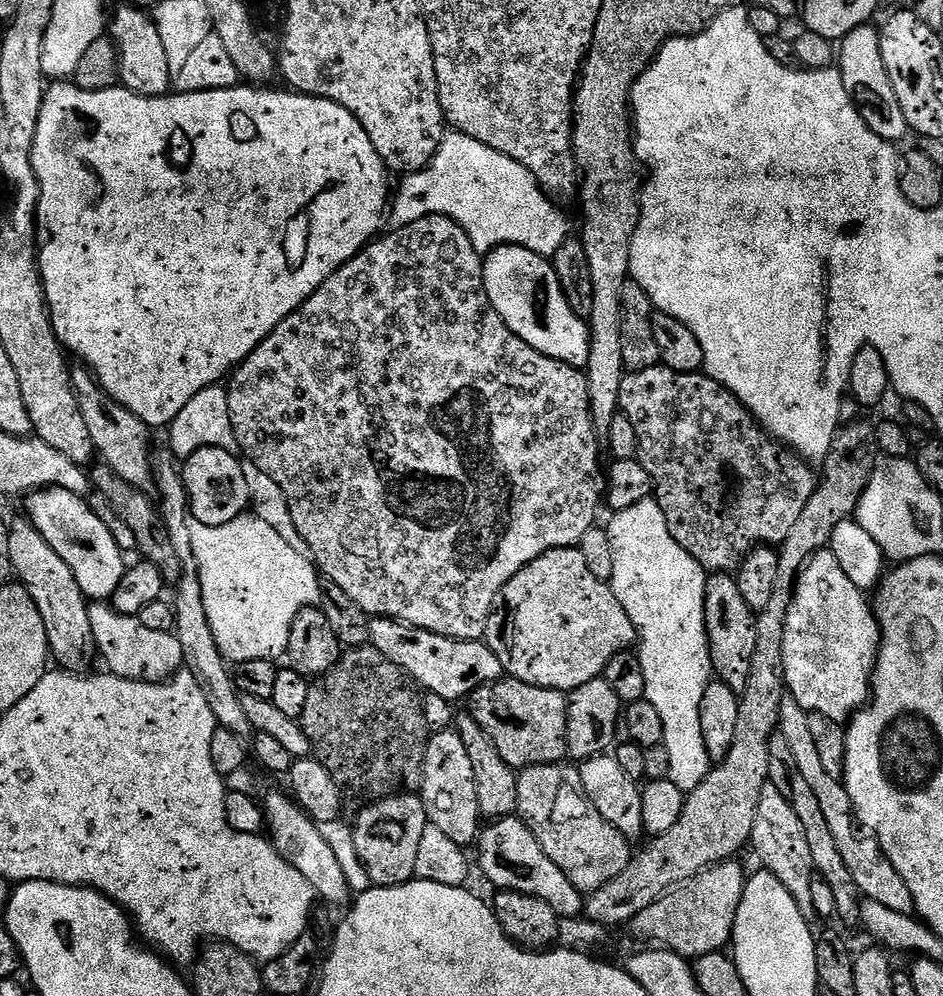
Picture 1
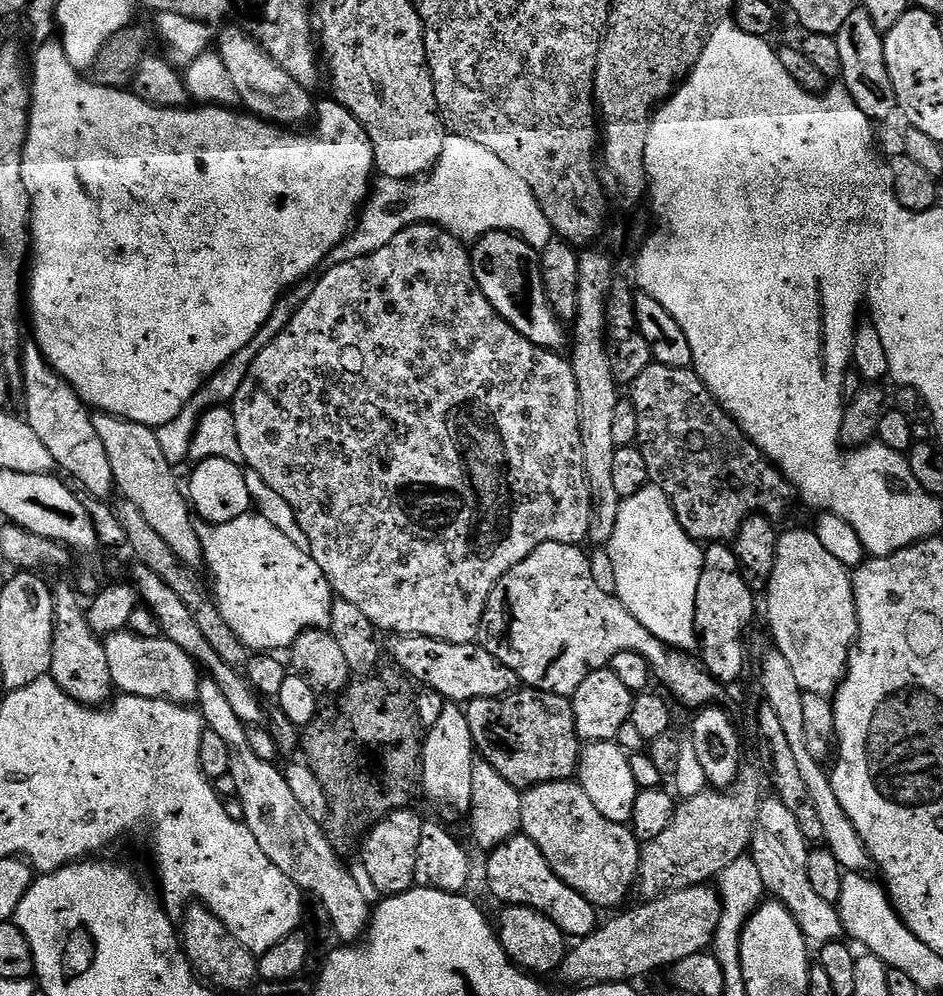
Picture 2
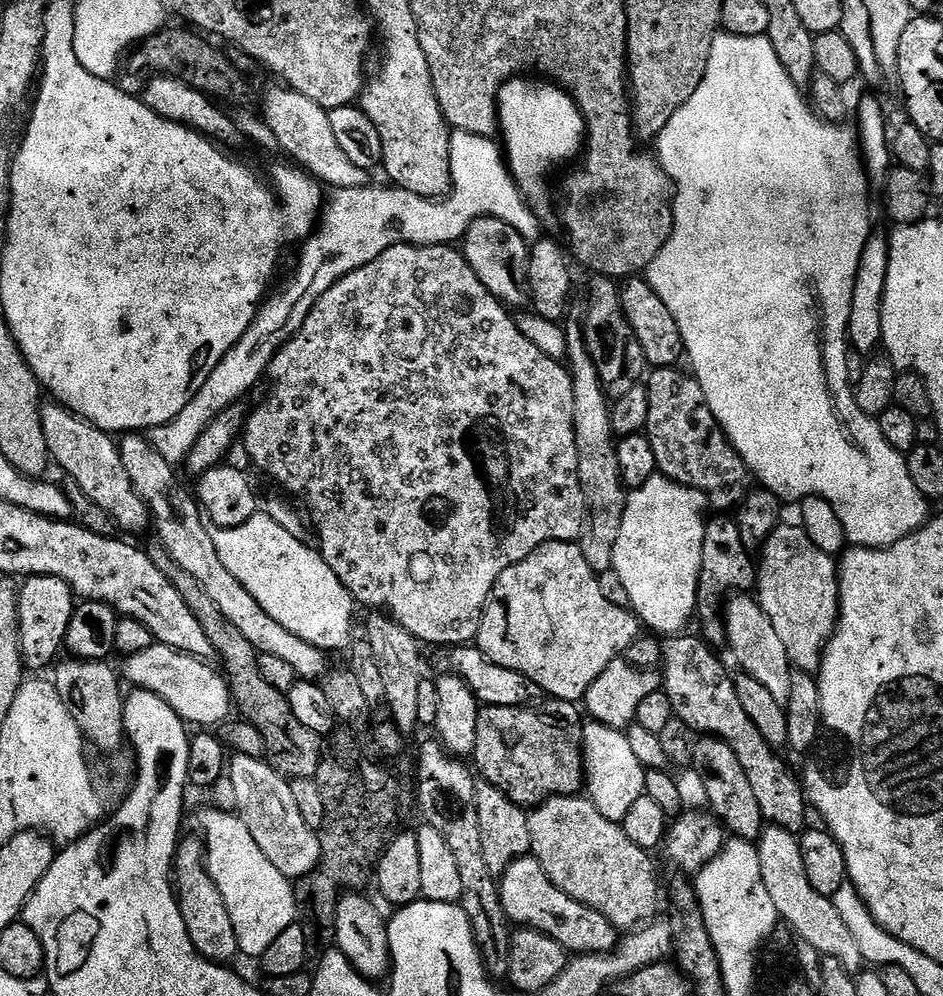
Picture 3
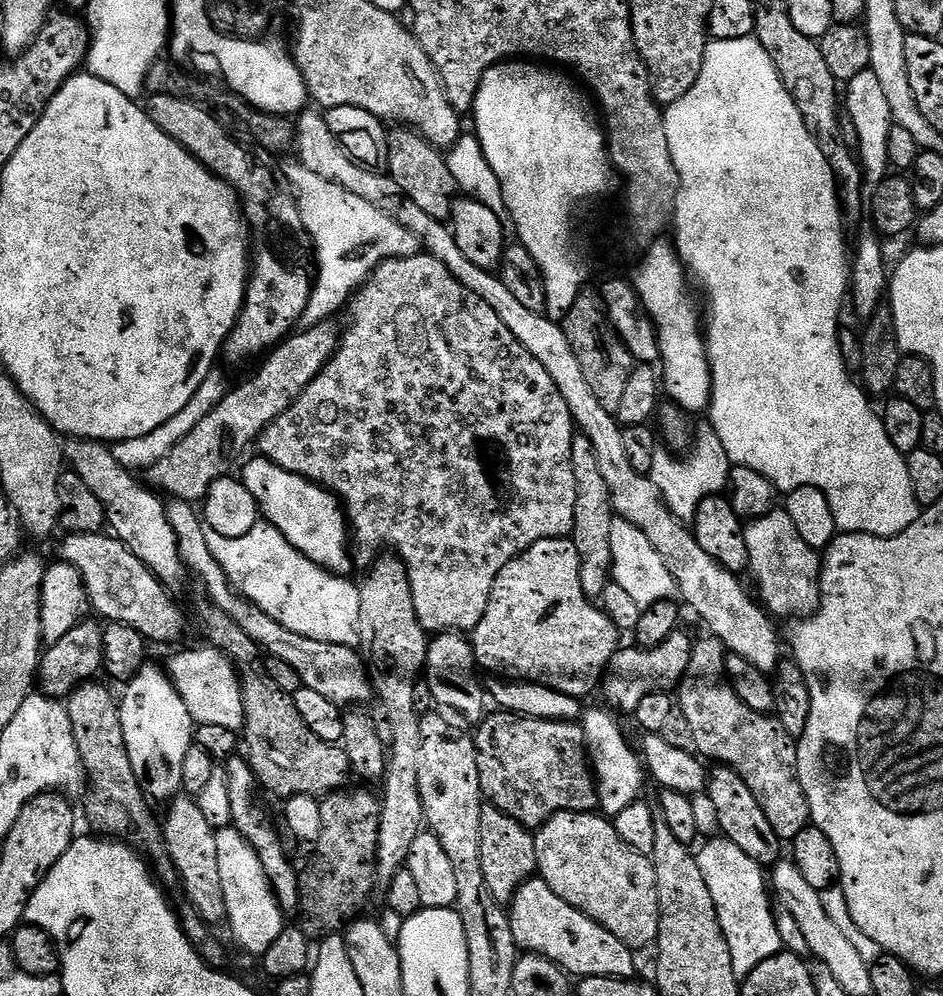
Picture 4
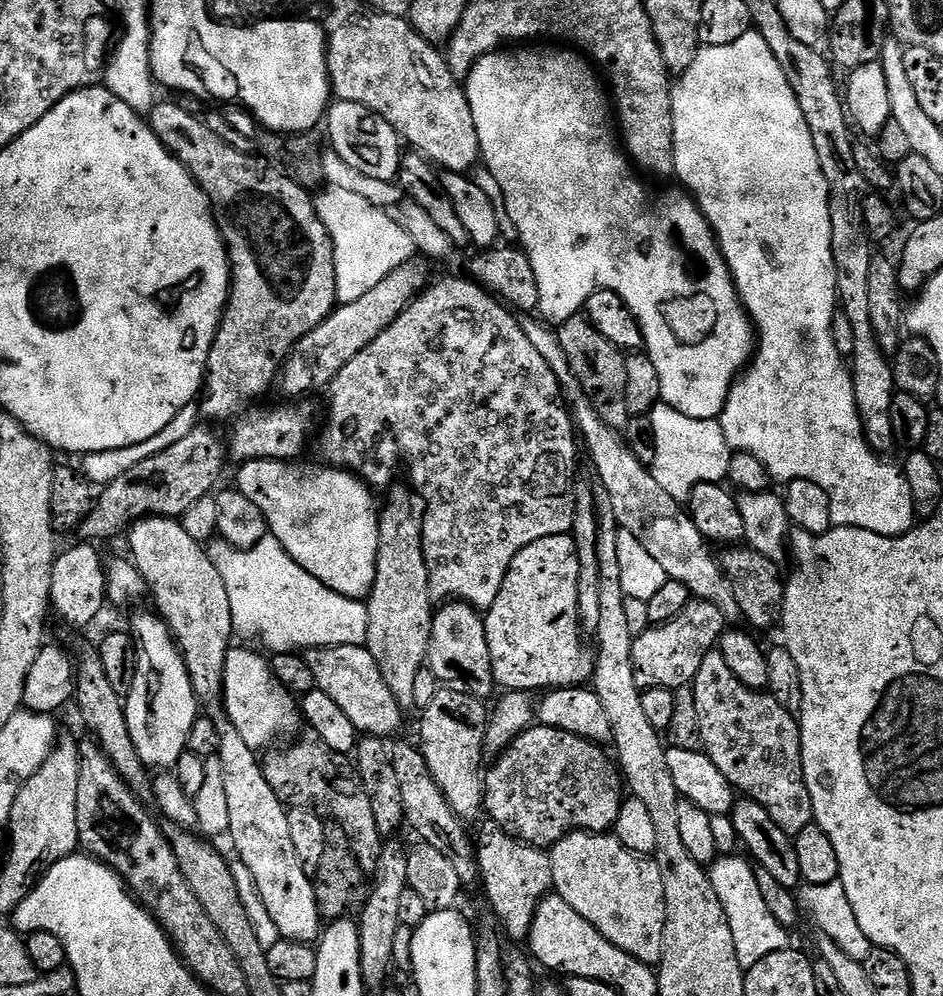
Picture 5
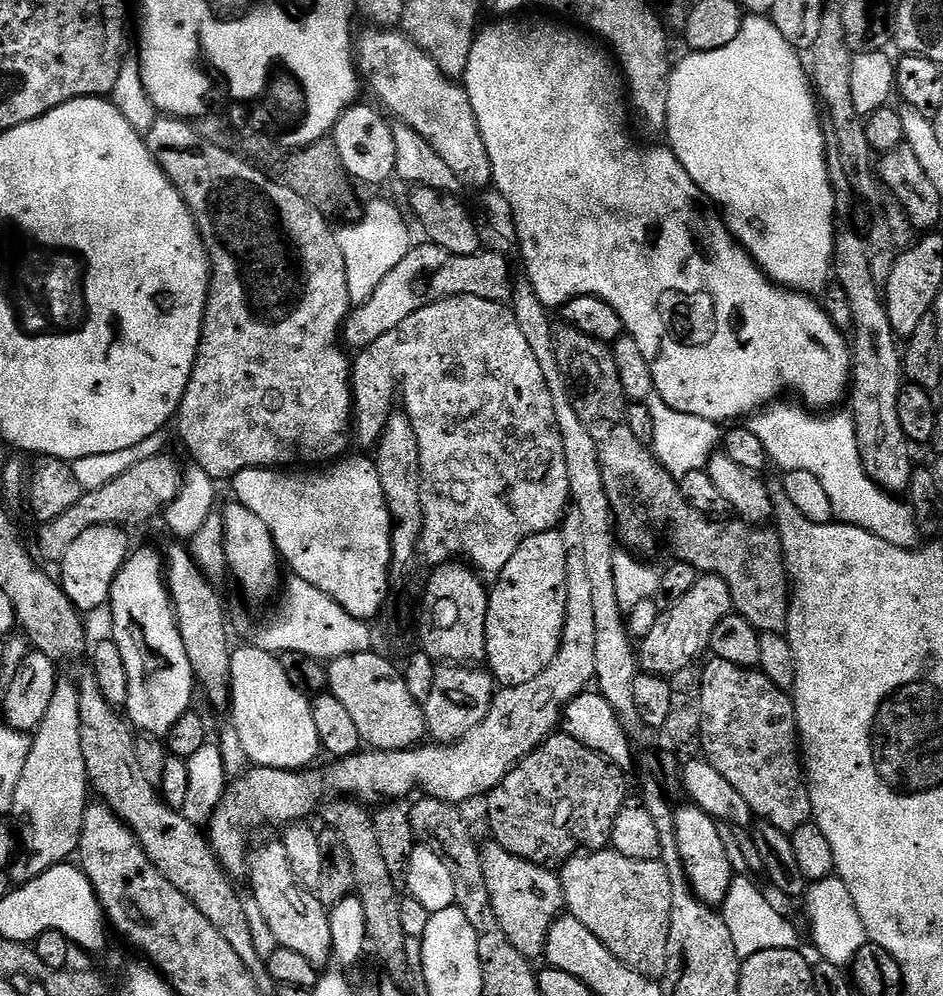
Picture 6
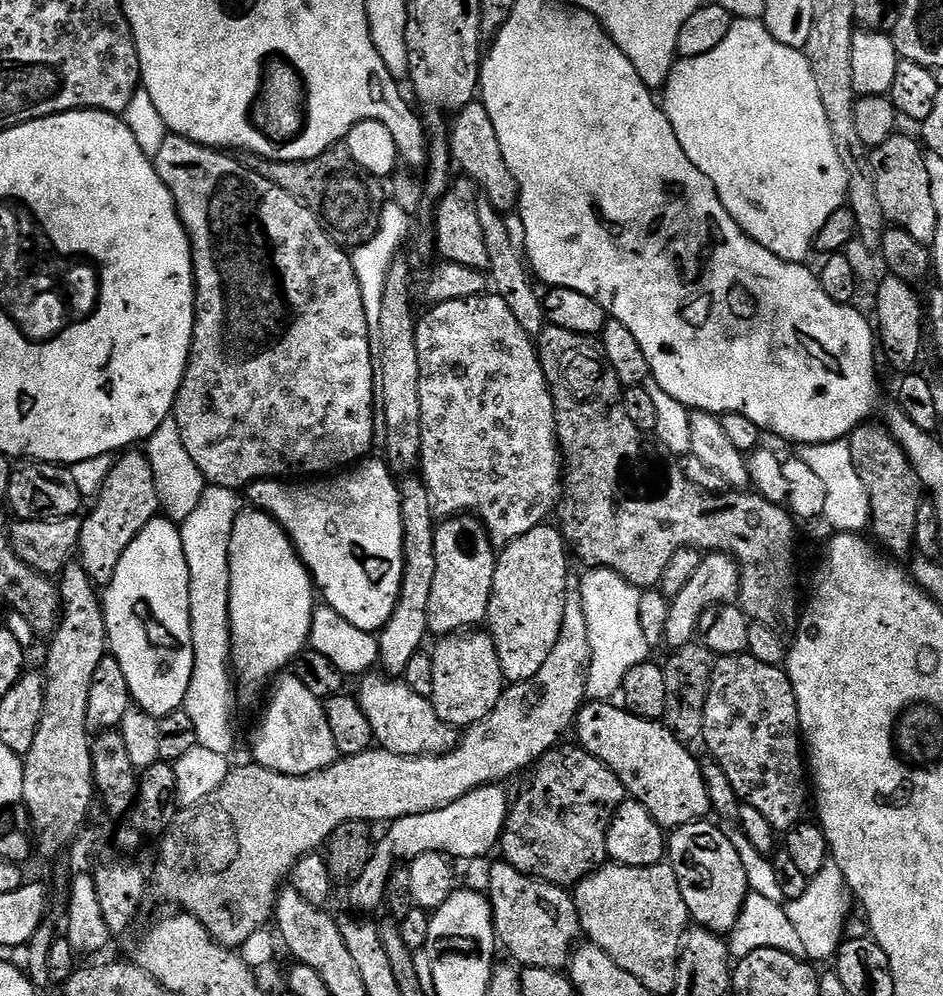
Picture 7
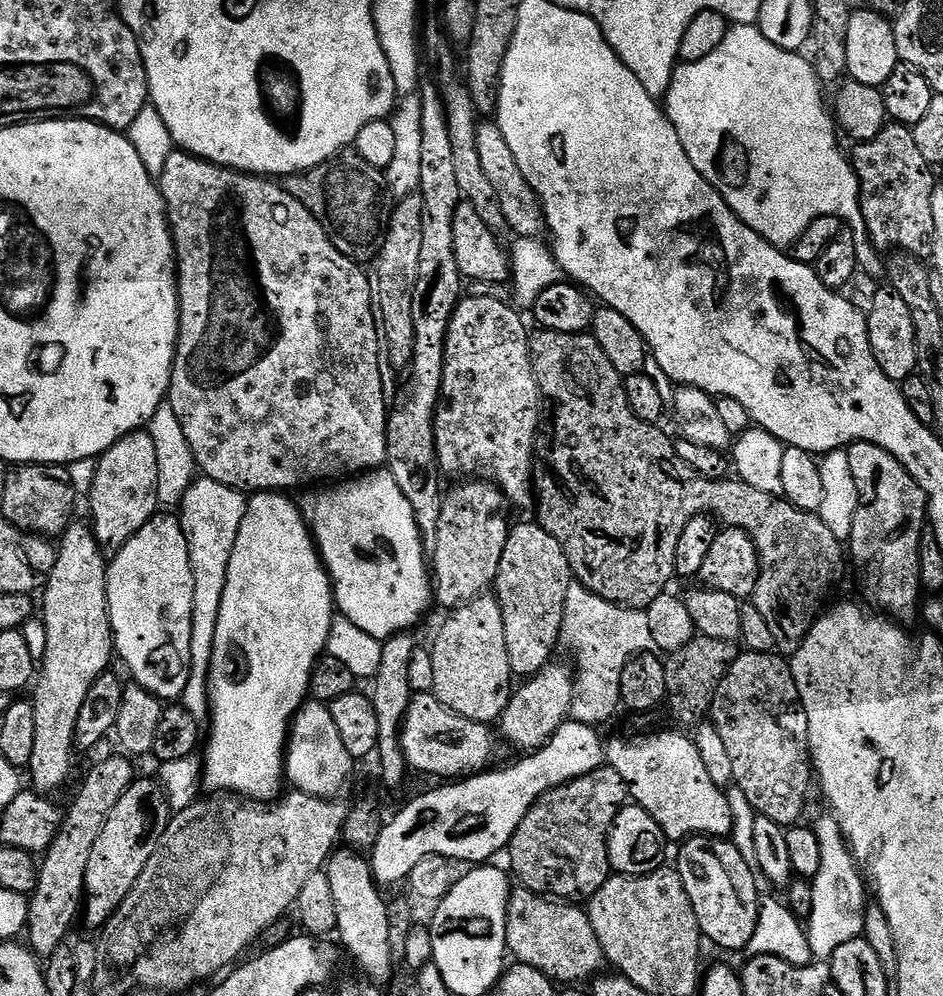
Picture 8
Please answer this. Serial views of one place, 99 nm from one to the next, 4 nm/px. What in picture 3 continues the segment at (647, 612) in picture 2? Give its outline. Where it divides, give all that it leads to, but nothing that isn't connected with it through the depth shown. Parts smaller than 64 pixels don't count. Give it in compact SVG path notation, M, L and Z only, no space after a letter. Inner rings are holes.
M654 475L646 486L633 488L627 493L622 530L618 530L618 542L614 546L612 571L622 578L631 611L635 612L645 629L664 634L680 634L685 631L688 619L697 611L700 568L702 567L702 544L706 520L706 497L703 492L687 488L662 475Z

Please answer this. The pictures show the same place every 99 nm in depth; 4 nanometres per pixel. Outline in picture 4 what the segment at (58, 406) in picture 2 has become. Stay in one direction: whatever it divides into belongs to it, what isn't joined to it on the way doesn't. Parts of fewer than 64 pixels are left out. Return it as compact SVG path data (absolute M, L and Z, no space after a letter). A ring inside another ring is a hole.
M72 438L63 445L62 451L67 467L77 472L82 482L94 490L94 498L104 504L104 518L111 535L122 541L130 554L143 562L165 588L175 590L184 579L189 579L190 573L184 567L178 550L178 538L168 521L165 501L151 487L140 485L132 477L135 475L114 458L111 447L103 443Z

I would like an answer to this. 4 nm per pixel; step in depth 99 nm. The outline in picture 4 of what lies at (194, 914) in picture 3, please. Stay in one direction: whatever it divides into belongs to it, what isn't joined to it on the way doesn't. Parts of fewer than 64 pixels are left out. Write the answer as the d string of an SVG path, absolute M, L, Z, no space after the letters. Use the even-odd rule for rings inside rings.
M187 794L173 796L167 801L168 813L162 816L164 845L176 867L178 884L184 887L191 911L197 912L209 926L224 924L228 919L228 903L222 890L222 874L218 870L217 829L212 828L202 814L197 801Z

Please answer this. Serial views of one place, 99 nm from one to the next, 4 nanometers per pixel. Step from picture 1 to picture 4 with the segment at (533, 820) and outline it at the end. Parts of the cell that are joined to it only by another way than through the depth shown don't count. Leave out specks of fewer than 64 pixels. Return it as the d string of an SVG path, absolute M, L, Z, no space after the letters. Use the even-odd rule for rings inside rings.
M560 812L541 824L536 837L536 871L562 902L570 902L591 920L597 920L618 942L633 950L651 949L660 933L660 907L658 906L658 882L654 878L651 859L626 846L618 838L615 823L609 817L596 812Z

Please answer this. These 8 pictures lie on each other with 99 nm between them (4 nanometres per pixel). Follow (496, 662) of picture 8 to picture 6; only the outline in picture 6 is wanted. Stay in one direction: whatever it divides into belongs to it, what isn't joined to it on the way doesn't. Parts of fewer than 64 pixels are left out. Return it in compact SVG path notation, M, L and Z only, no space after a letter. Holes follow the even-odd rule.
M459 664L437 667L430 698L422 705L427 735L438 744L455 744L488 717L493 695L494 681L483 667Z

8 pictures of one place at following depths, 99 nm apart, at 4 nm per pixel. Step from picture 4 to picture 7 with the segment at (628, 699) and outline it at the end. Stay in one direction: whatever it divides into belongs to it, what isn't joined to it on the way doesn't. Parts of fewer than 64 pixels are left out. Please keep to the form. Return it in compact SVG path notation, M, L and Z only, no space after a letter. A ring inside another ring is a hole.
M709 552L701 559L698 571L690 578L690 582L686 582L686 587L671 597L668 606L668 618L664 627L663 643L669 644L669 649L677 650L685 648L687 644L693 643L694 637L698 632L698 625L702 614L711 608L717 608L719 604L736 604L740 599L740 566L738 561L729 556L726 552Z

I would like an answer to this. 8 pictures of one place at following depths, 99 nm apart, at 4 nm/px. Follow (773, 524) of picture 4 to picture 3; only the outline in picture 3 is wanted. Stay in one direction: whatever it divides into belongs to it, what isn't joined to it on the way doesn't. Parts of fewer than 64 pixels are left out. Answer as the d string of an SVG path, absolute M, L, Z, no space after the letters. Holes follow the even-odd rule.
M781 522L764 543L758 556L754 592L770 622L774 622L779 640L786 645L793 669L816 674L820 671L820 657L840 619L838 564L810 542L803 527L793 524Z

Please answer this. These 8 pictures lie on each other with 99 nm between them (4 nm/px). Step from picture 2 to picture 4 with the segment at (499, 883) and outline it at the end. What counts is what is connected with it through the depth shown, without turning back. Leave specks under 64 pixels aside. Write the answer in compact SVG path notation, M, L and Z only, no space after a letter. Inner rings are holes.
M539 878L527 880L510 901L508 912L510 930L514 930L514 942L517 949L524 952L537 952L540 956L550 958L560 968L568 973L569 977L581 976L609 976L610 978L633 979L637 975L636 960L633 949L626 947L610 930L606 930L597 920L591 920L582 910L570 906L570 902L562 902L554 890L546 886L546 882Z

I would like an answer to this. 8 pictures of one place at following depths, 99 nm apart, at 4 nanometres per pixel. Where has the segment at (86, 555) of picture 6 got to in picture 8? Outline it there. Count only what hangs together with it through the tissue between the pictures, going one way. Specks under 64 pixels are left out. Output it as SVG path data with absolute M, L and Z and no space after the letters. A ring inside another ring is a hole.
M148 430L132 432L110 446L96 461L98 474L90 493L90 524L97 542L107 553L115 554L130 538L140 532L146 522L157 515L161 503L158 496L158 459L154 440Z

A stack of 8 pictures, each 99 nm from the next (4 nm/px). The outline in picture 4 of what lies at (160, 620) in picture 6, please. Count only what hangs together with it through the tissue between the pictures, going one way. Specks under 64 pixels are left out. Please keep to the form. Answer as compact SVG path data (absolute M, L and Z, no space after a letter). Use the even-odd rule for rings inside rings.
M151 666L143 667L123 689L124 700L119 701L122 730L126 738L126 750L130 754L130 766L144 788L144 795L153 801L167 802L181 795L182 762L186 762L186 750L194 747L194 721L186 702L168 678L167 671Z

